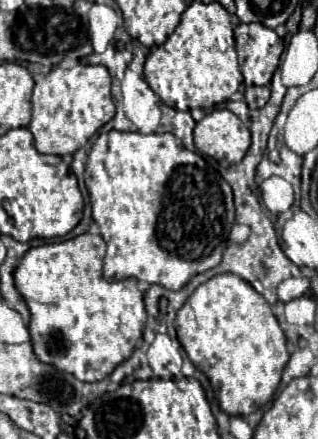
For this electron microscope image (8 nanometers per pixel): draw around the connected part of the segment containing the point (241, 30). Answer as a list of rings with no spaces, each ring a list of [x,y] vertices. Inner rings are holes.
[[[259,22],[239,24],[235,28],[239,68],[247,86],[267,86],[279,66],[283,54],[283,40],[275,30]]]

